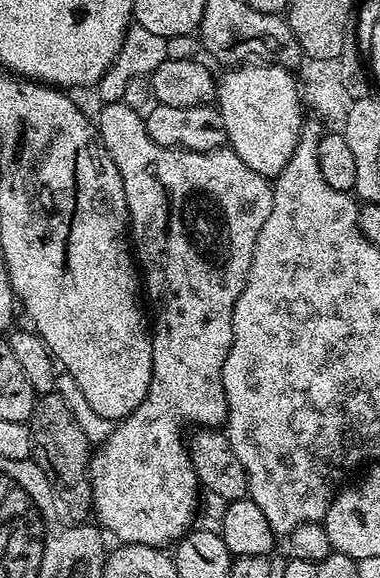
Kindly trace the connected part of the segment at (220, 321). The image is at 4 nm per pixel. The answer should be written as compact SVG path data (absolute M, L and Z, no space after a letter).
M124 100L120 101L111 101L105 104L102 104L101 109L101 118L96 118L95 124L97 126L97 132L101 134L101 141L105 145L105 150L111 155L111 159L117 165L117 170L121 172L121 178L123 179L123 191L125 192L125 198L127 199L127 207L129 208L129 224L131 226L131 241L135 246L135 261L139 266L140 272L143 274L143 285L147 290L147 297L154 301L157 304L157 318L154 316L151 321L151 332L153 334L153 374L151 375L151 383L147 387L147 395L143 399L143 403L139 403L139 407L135 407L135 411L131 411L131 415L127 418L124 418L114 428L114 431L105 441L100 442L99 450L97 453L92 454L89 467L87 470L87 476L89 479L89 487L91 490L91 509L95 514L97 513L97 518L95 518L96 524L100 526L102 530L110 538L118 537L118 542L121 545L156 545L158 547L169 547L174 543L181 540L186 533L189 532L191 526L194 524L193 516L197 513L197 489L199 490L199 482L197 479L197 471L191 459L189 458L189 451L187 448L187 437L185 433L185 425L193 425L192 427L221 427L228 422L229 419L229 408L227 407L227 395L223 391L223 363L227 359L227 351L231 347L233 342L233 308L235 303L239 299L239 295L243 295L243 287L247 283L247 275L251 271L251 255L255 255L255 239L259 239L259 231L263 231L263 223L267 223L267 215L271 215L271 203L273 202L273 187L270 181L270 178L259 175L255 171L251 171L251 167L247 167L247 163L243 163L243 159L239 159L239 155L235 155L233 150L228 147L222 147L220 149L212 149L206 153L200 153L199 151L191 151L190 149L168 149L163 147L159 143L155 143L155 139L151 139L151 135L147 135L147 127L145 126L145 118L139 112L136 113L131 106L125 105Z

